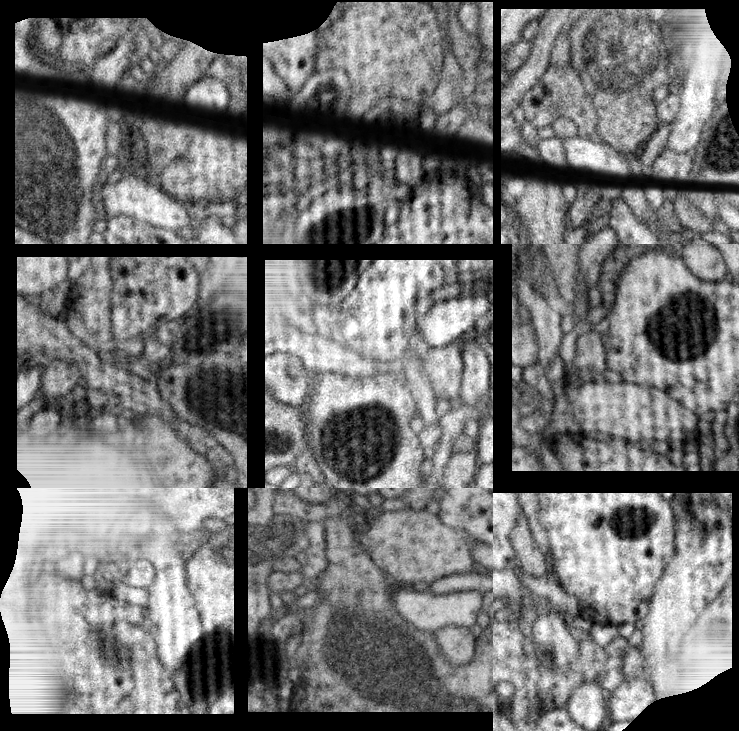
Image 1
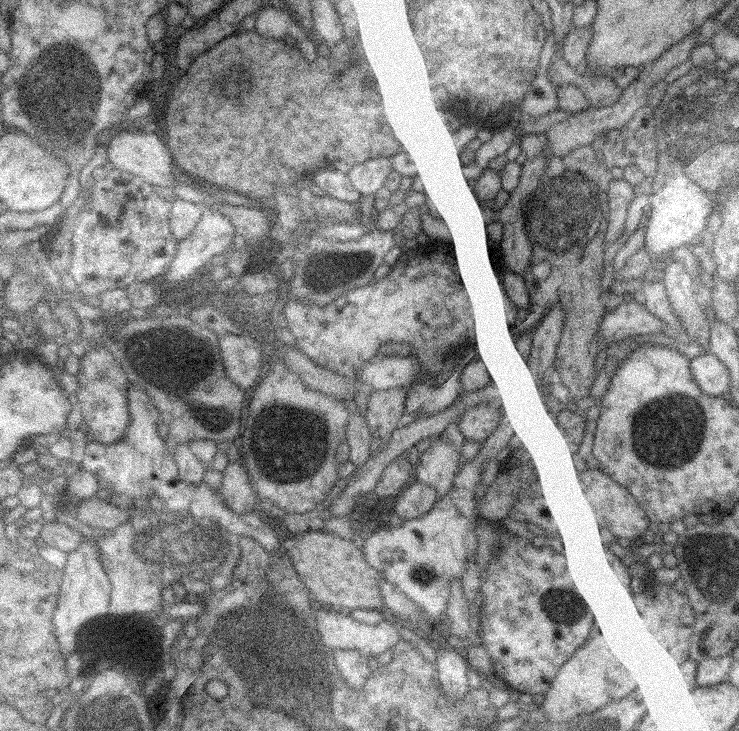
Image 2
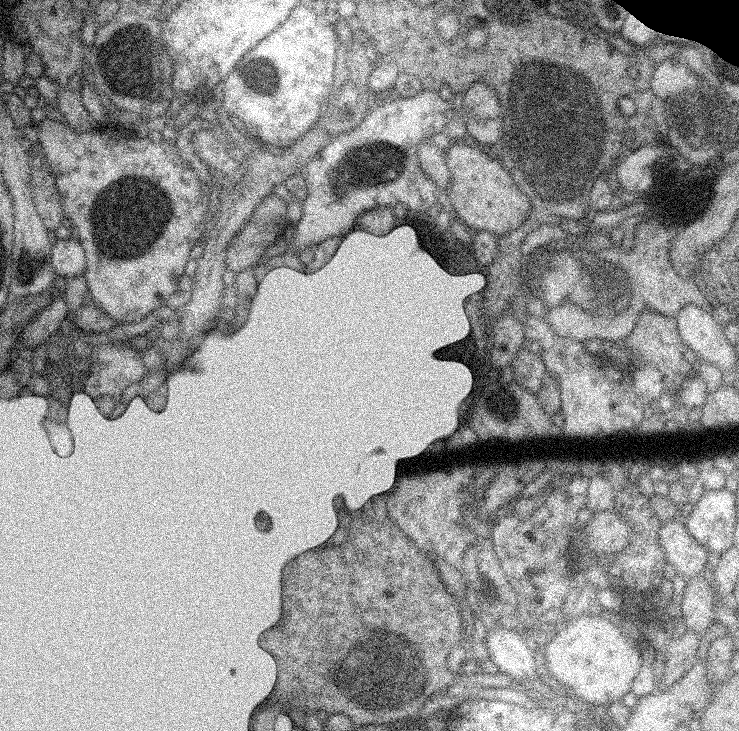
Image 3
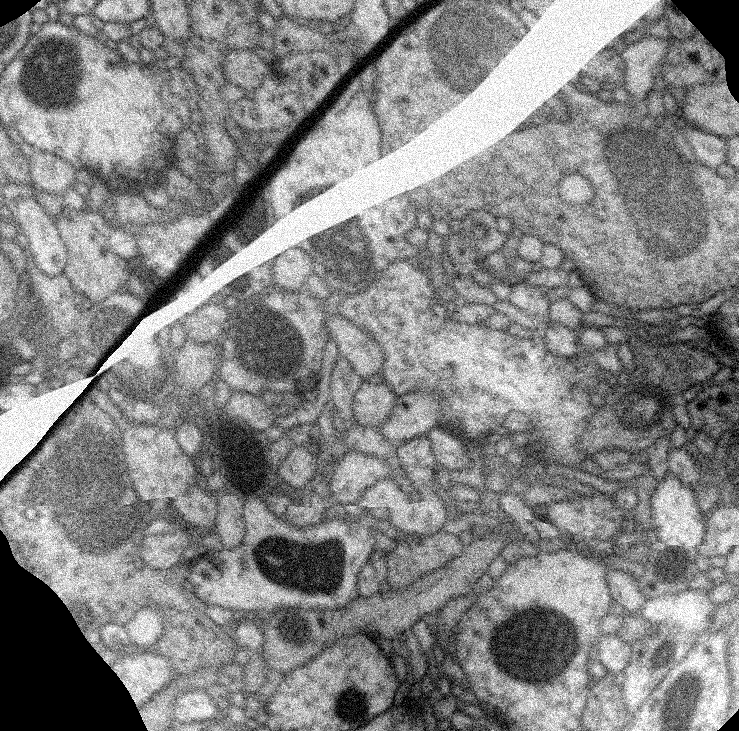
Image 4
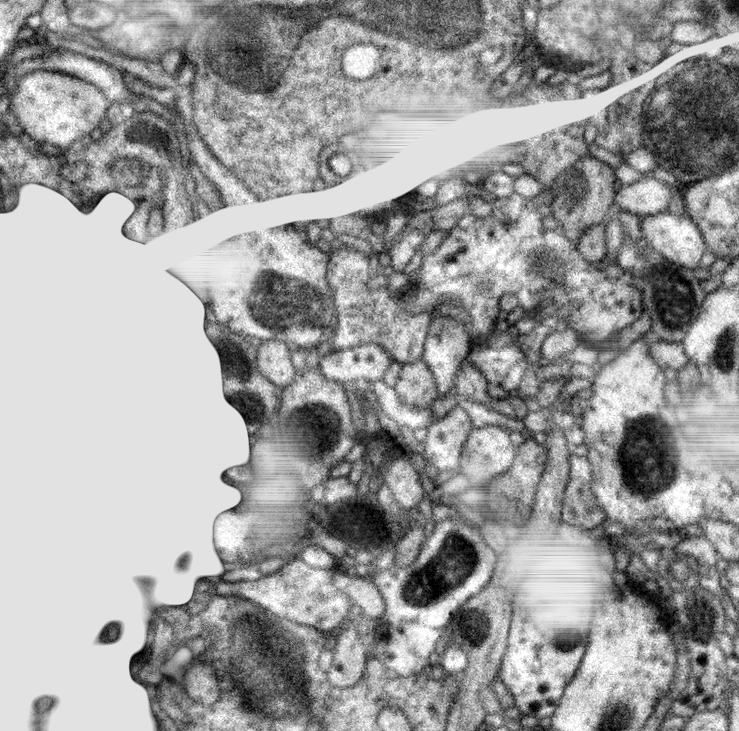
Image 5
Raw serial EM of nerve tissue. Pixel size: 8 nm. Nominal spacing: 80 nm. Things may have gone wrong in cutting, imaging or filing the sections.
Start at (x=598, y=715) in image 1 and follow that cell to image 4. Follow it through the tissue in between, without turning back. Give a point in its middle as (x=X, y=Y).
(x=197, y=705)

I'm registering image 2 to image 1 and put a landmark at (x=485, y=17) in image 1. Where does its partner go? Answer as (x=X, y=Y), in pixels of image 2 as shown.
(x=586, y=52)

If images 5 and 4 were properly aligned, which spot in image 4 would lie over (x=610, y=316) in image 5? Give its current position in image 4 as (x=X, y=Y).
(x=575, y=515)

